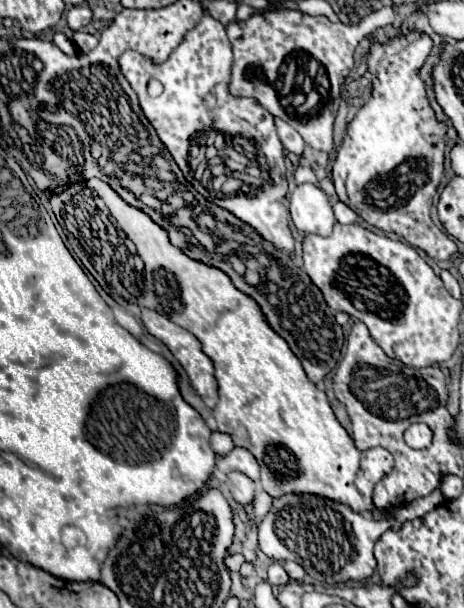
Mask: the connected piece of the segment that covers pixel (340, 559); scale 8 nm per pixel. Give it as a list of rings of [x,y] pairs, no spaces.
[[[434,489],[428,497],[416,499],[416,503],[408,503],[400,507],[381,521],[364,517],[358,511],[352,511],[348,505],[320,497],[320,495],[300,495],[288,493],[284,497],[274,499],[272,509],[258,525],[258,543],[260,549],[270,559],[290,559],[304,567],[304,571],[330,585],[344,583],[348,579],[366,579],[376,569],[376,559],[372,555],[372,547],[376,539],[388,531],[399,530],[406,521],[422,517],[424,513],[436,509],[444,503],[440,489]]]

